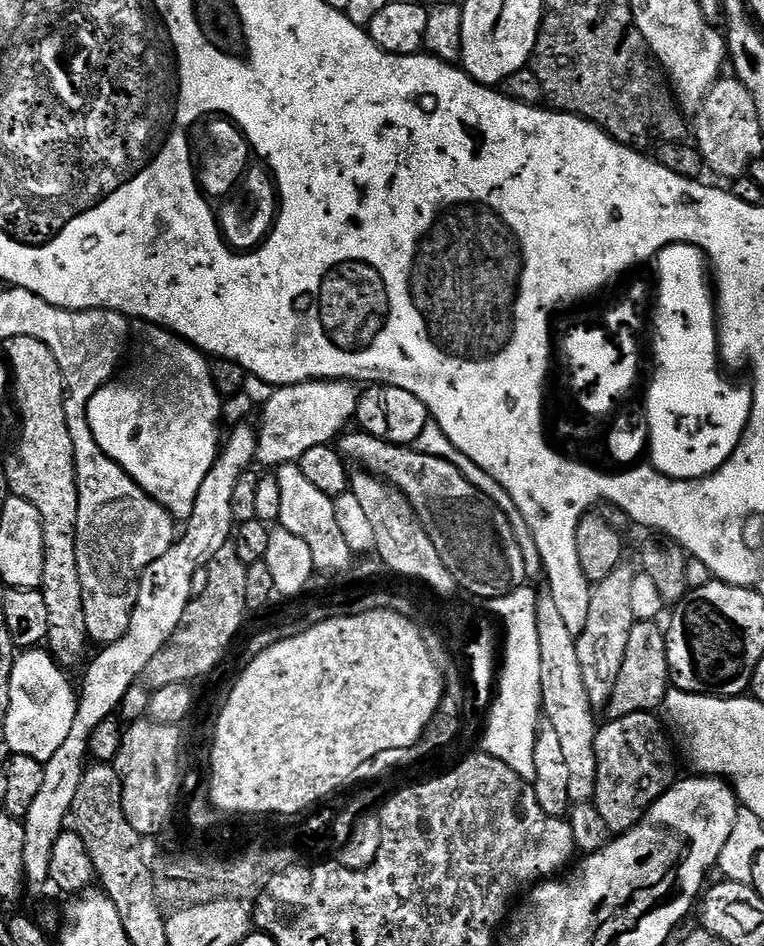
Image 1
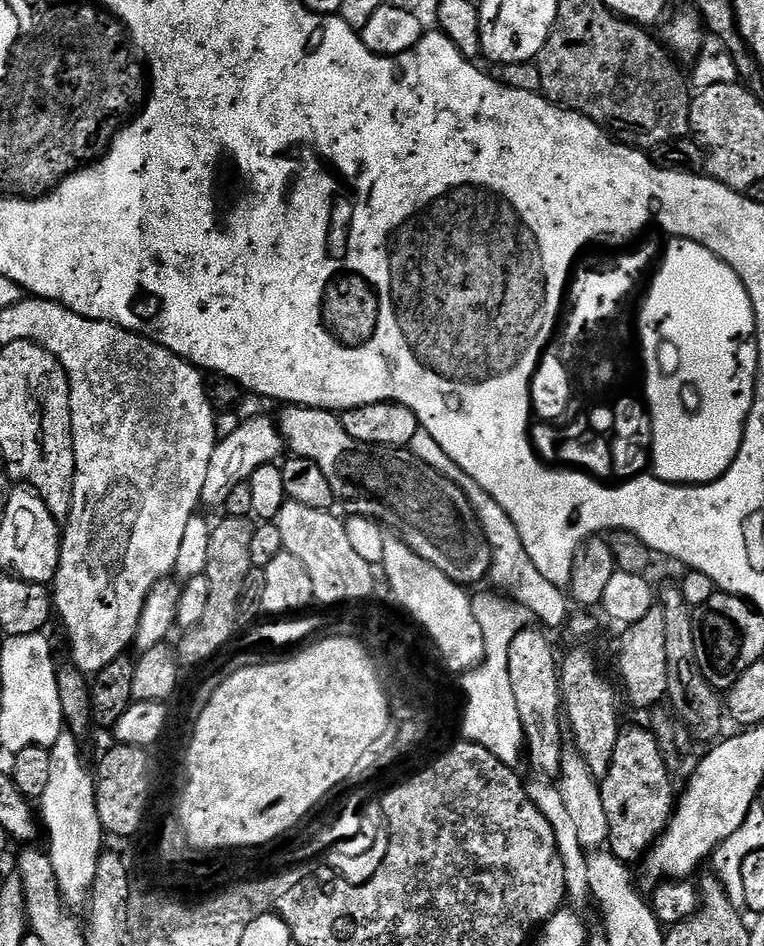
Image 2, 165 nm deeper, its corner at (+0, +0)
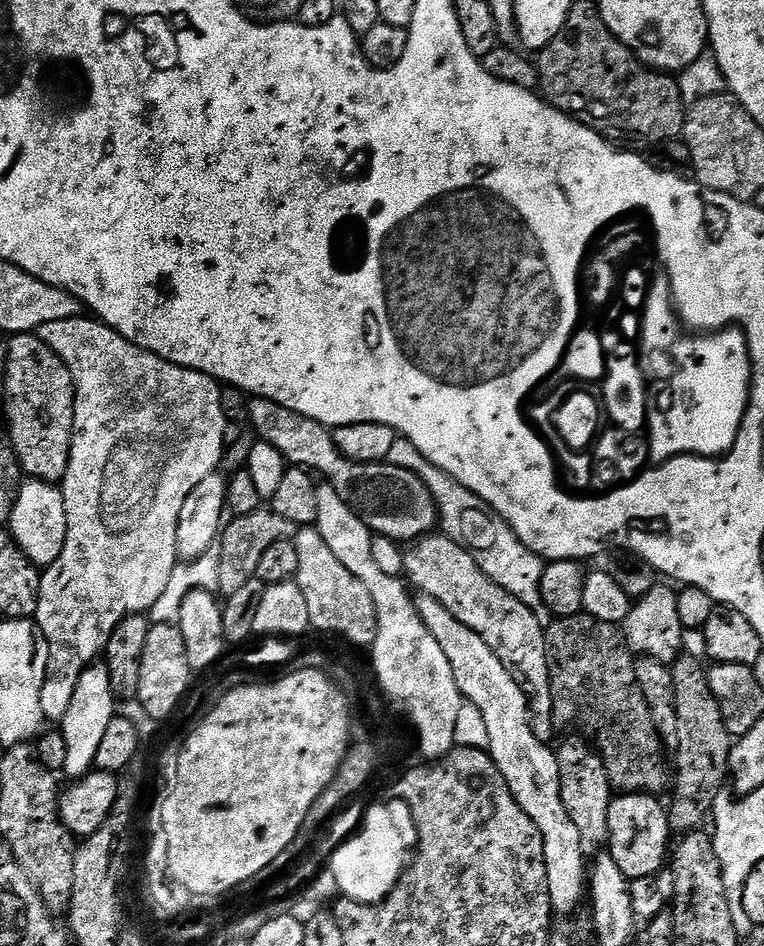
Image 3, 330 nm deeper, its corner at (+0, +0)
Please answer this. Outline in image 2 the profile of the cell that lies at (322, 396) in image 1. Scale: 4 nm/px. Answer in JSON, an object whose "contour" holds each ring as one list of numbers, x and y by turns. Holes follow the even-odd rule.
{"contour":[[256,416,253,420,245,419,230,438,217,443,214,454,210,458,206,483,202,486,201,505,209,504,210,507,219,509,226,502,226,494,230,494,234,486,247,484,254,470,258,470,258,466,279,461,280,451,283,453,285,448,284,437,273,417,272,420,268,416]]}

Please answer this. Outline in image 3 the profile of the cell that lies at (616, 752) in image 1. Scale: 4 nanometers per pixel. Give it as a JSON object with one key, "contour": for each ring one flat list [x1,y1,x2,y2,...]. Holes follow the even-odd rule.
{"contour":[[625,792,613,795,608,815,607,851,611,852,618,870,626,874,628,881,655,877,660,867,665,867,670,856,670,829,668,808,660,805,655,795,646,792]]}

